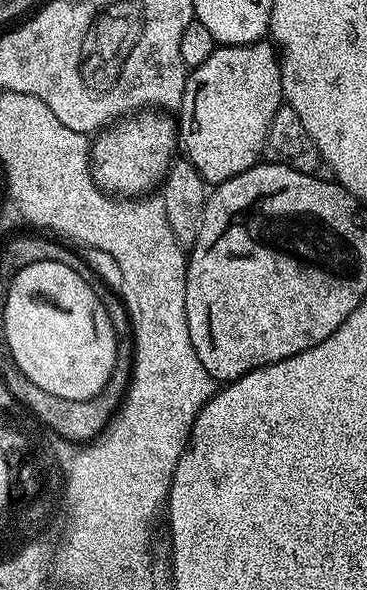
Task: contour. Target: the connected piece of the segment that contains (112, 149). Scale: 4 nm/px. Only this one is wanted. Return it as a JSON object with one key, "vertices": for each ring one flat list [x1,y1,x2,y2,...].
{"vertices":[[158,109,127,115,93,136,90,172,103,191,115,197,142,197,159,186,176,158,178,129,173,118]]}

